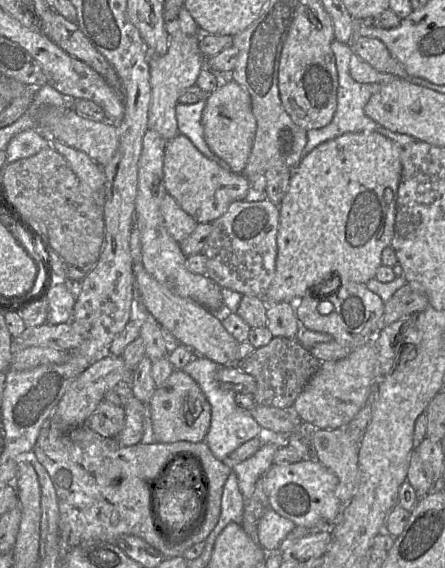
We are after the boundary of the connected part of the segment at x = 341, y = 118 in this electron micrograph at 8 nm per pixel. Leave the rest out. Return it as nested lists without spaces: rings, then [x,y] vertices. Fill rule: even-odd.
[[[335,39],[331,43],[331,50],[334,54],[338,76],[336,111],[330,123],[326,126],[318,129],[307,130],[307,141],[303,149],[303,155],[309,153],[319,144],[330,139],[334,139],[345,133],[376,131],[379,127],[379,125],[374,120],[369,118],[364,112],[365,105],[369,101],[370,97],[379,89],[379,84],[359,83],[352,79],[349,72],[349,63],[353,55],[353,51],[350,45],[344,44]]]

